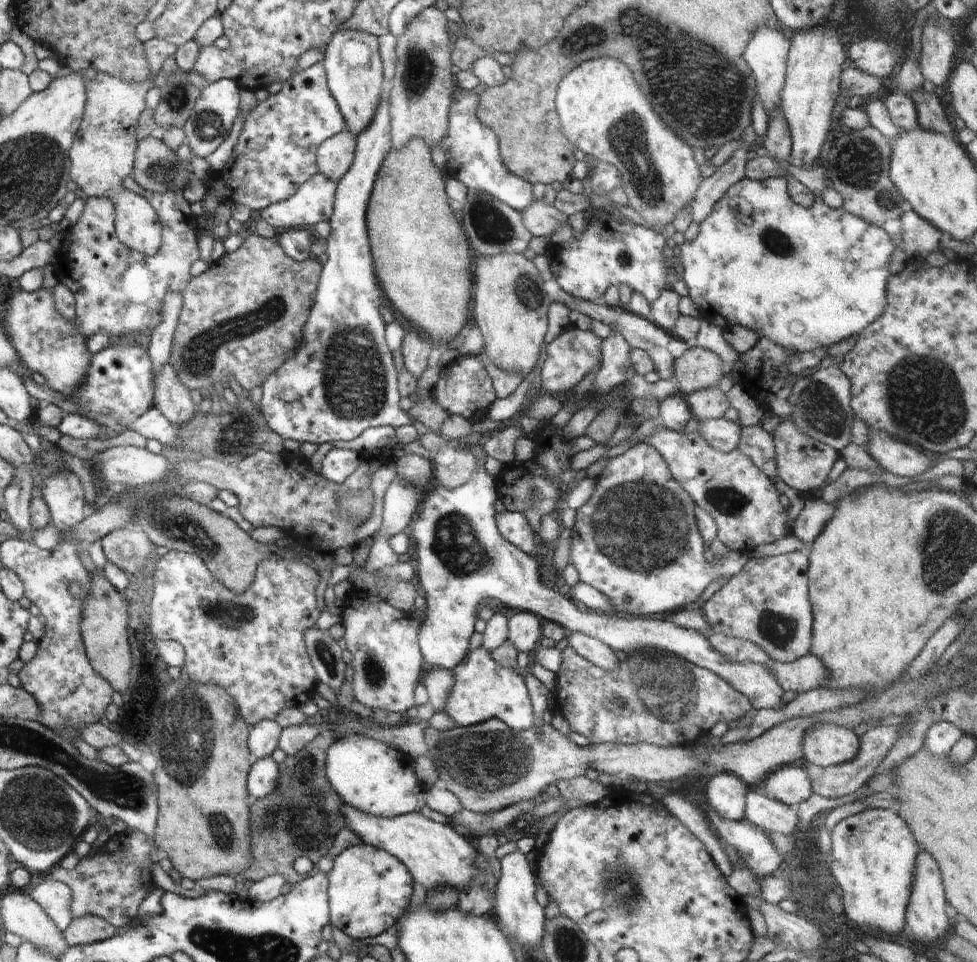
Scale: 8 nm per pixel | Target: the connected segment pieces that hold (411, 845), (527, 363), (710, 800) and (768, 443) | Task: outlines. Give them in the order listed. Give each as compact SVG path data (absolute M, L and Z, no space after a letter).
M343 802L343 814L347 827L362 841L376 849L384 850L402 862L413 882L424 886L426 891L437 887L449 887L458 893L466 891L471 883L483 876L485 870L479 863L479 854L448 824L439 824L420 811L393 818L374 817L360 813Z
M523 253L514 255L499 255L491 258L474 257L474 269L472 270L472 278L474 280L474 292L472 299L472 310L471 310L471 323L476 324L480 331L482 332L482 337L484 337L484 348L482 350L483 354L493 363L494 367L502 368L502 370L508 370L522 380L526 378L531 378L534 370L541 363L541 349L543 346L544 337L548 329L548 309L551 305L551 298L546 292L543 280L540 276L540 272L536 269L535 264L532 259L526 258Z
M721 773L706 784L705 800L720 819L739 822L745 818L745 797L749 789L733 773Z
M742 426L737 447L769 479L777 475L773 436L759 426Z

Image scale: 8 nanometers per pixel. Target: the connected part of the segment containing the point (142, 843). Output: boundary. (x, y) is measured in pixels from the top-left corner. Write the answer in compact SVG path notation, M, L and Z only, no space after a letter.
M128 827L124 833L110 837L95 854L80 859L73 869L56 866L53 876L71 889L72 917L100 916L116 929L132 924L138 906L154 887L150 878L150 868L154 866L152 850L154 846L143 831Z

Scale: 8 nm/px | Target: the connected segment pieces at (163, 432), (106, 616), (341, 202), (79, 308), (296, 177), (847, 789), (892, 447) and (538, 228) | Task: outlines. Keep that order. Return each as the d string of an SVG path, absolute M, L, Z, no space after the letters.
M154 406L125 428L136 431L146 439L155 439L163 448L174 449L177 446L176 430Z
M94 574L91 592L85 601L85 618L82 621L83 644L92 668L120 694L124 694L130 684L130 666L132 666L126 624L128 624L128 606L124 598L102 574Z
M384 90L383 98L375 117L375 122L364 133L358 134L355 137L355 154L352 165L348 168L344 177L337 182L334 209L329 219L330 236L326 239L328 244L328 246L326 246L326 254L328 255L328 258L326 258L326 264L324 264L318 280L315 304L312 308L307 326L303 331L303 338L295 347L295 350L288 356L288 359L273 374L270 374L261 386L263 392L261 414L263 415L265 422L268 424L268 427L273 432L276 432L276 434L278 434L282 439L291 439L300 444L312 442L320 445L325 442L353 440L361 433L364 433L368 428L380 427L382 424L392 424L392 427L404 424L404 416L406 416L406 414L404 414L405 408L399 405L401 397L397 390L398 374L393 363L393 354L389 350L385 340L386 324L382 319L382 314L380 314L380 306L386 305L387 300L384 298L384 294L379 286L379 282L375 274L375 267L369 248L365 216L368 202L370 201L370 196L374 189L374 184L376 183L376 178L382 169L384 160L389 156L389 152L391 150L390 138L387 92Z
M131 177L126 178L124 186L127 190L134 191L145 197L154 208L162 226L160 248L154 255L144 255L139 251L132 251L126 246L115 230L115 203L104 196L89 197L85 200L84 210L76 224L68 226L64 230L62 245L56 250L54 260L54 274L58 283L68 287L76 301L76 319L73 324L83 335L90 339L98 333L108 335L111 341L133 338L136 334L144 333L146 330L154 330L163 322L164 304L167 295L172 292L182 292L188 287L193 278L190 274L192 265L200 259L197 239L202 232L202 221L191 212L182 192L156 193L140 187L138 182Z
M319 61L294 73L278 94L270 95L245 116L238 143L222 170L204 178L221 202L250 208L254 216L270 204L285 200L317 170L318 148L332 136L347 130L344 118L327 86L327 75Z
M876 726L876 728L864 732L859 738L860 748L858 748L858 754L850 762L832 767L820 767L810 763L810 766L806 767L806 772L810 778L813 792L829 799L836 799L856 792L856 790L866 785L873 774L876 774L880 762L884 760L884 756L888 754L888 750L892 748L898 736L900 736L900 726Z
M870 431L868 453L883 471L914 478L927 472L937 459L927 452L890 437L885 431Z
M535 201L521 212L521 222L532 236L552 236L560 222L567 223L567 217L553 205L547 206L542 201Z

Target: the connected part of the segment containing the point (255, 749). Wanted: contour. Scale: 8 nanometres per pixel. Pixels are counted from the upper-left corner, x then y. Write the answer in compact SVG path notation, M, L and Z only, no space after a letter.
M260 719L257 724L250 725L247 746L252 762L271 756L277 749L278 738L282 728L273 720Z

